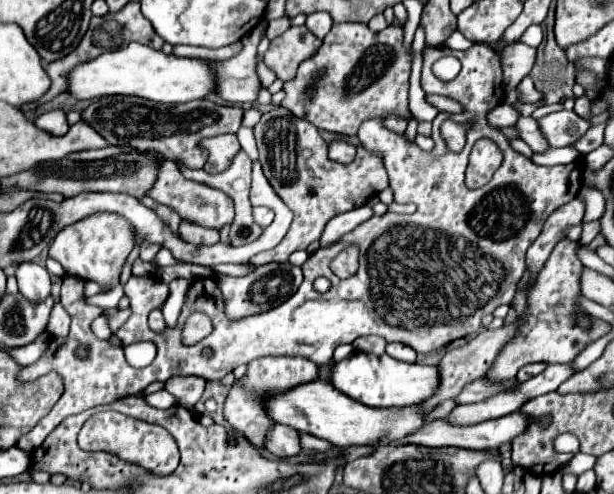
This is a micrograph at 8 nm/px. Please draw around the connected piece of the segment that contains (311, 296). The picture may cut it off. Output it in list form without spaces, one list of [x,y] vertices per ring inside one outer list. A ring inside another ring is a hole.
[[[475,45],[463,53],[453,49],[425,47],[421,87],[425,93],[451,97],[465,107],[465,115],[439,113],[433,119],[431,139],[435,141],[435,147],[431,151],[421,151],[404,134],[387,131],[383,125],[385,119],[365,121],[365,125],[361,125],[357,131],[359,141],[369,151],[383,153],[394,201],[417,205],[417,213],[387,213],[383,217],[371,217],[353,231],[345,233],[337,243],[311,253],[309,259],[301,265],[305,279],[299,291],[279,307],[269,309],[267,313],[231,321],[225,315],[223,295],[217,281],[213,277],[195,279],[185,293],[185,303],[177,325],[173,329],[167,327],[165,333],[155,333],[149,329],[147,317],[153,309],[163,307],[169,297],[169,285],[159,277],[131,275],[123,291],[129,297],[133,315],[115,333],[115,337],[123,343],[117,347],[107,339],[97,339],[91,331],[91,323],[102,315],[103,310],[85,301],[85,279],[65,275],[59,303],[71,315],[69,335],[61,339],[57,349],[53,339],[51,347],[47,347],[41,359],[21,369],[17,375],[19,381],[25,381],[25,371],[29,369],[57,371],[65,381],[65,395],[57,401],[47,417],[43,417],[29,433],[19,437],[17,445],[21,449],[33,451],[69,415],[83,413],[95,405],[113,403],[123,395],[135,395],[147,385],[155,381],[165,383],[175,375],[197,375],[207,381],[215,381],[223,379],[235,367],[265,355],[299,355],[311,359],[315,365],[329,365],[337,345],[353,343],[363,335],[381,335],[387,341],[405,343],[417,353],[431,353],[455,339],[475,333],[481,327],[485,311],[493,313],[499,305],[511,303],[515,297],[515,285],[525,269],[527,247],[541,231],[541,221],[545,221],[545,215],[549,217],[549,213],[553,213],[551,209],[569,203],[581,191],[583,161],[577,159],[573,163],[555,167],[535,165],[531,159],[509,149],[505,135],[487,123],[487,111],[503,101],[501,63],[497,49]],[[443,55],[455,55],[463,65],[457,79],[447,83],[439,81],[431,71],[431,65]],[[445,119],[455,123],[471,123],[471,129],[467,131],[467,143],[461,153],[447,151],[445,143],[441,141],[439,125]],[[477,139],[495,141],[499,151],[505,155],[505,161],[485,187],[469,189],[465,185],[465,167],[469,151]],[[349,243],[359,243],[361,247],[359,273],[353,275],[353,279],[339,279],[329,269],[329,263]],[[317,277],[331,279],[333,289],[327,295],[321,295],[313,289],[313,281]],[[193,311],[207,313],[213,319],[215,331],[197,345],[185,347],[179,337],[185,319]],[[137,341],[155,341],[157,345],[157,357],[149,367],[133,369],[125,361],[123,347]],[[79,345],[89,345],[89,359],[75,357]],[[205,347],[213,351],[209,357],[203,355]]]

